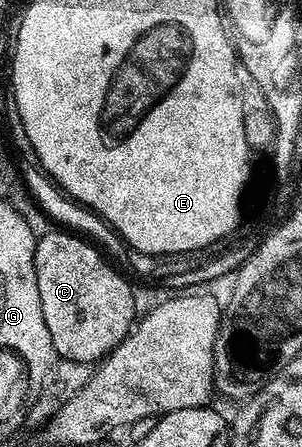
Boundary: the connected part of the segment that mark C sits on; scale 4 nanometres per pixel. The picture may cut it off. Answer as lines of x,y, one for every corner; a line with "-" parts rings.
58,232
44,237
42,234
35,242
35,278
37,295
41,295
41,315
45,315
49,339
53,339
53,347
62,360
98,363
121,344
135,324
135,293
130,283
114,269
115,265
90,240
74,232

